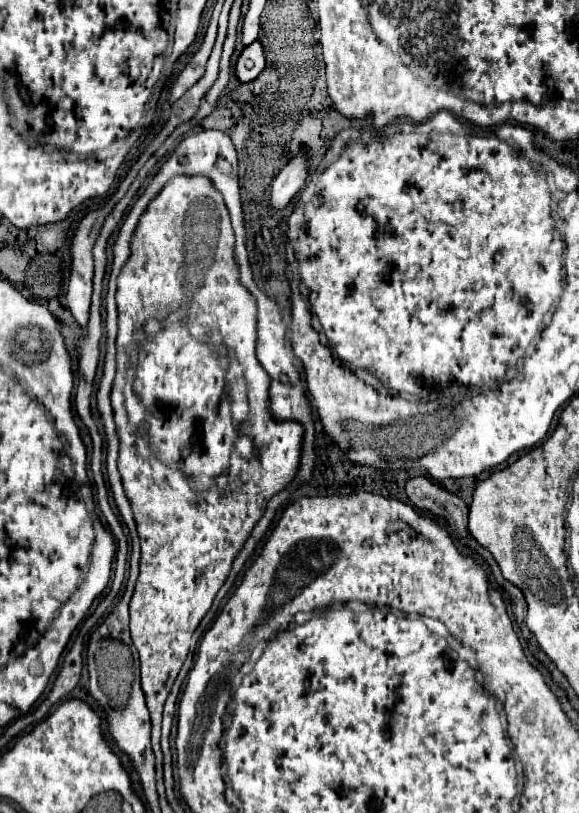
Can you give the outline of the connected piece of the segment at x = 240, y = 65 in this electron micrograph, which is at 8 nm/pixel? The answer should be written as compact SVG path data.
M252 42L238 56L238 62L236 62L236 78L240 82L250 82L262 70L264 70L264 52L262 52L262 46L260 46L260 42Z

